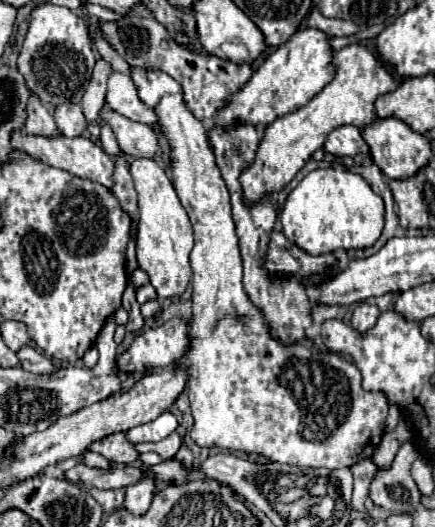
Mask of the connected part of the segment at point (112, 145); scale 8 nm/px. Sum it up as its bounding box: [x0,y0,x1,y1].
[100,124,120,156]

